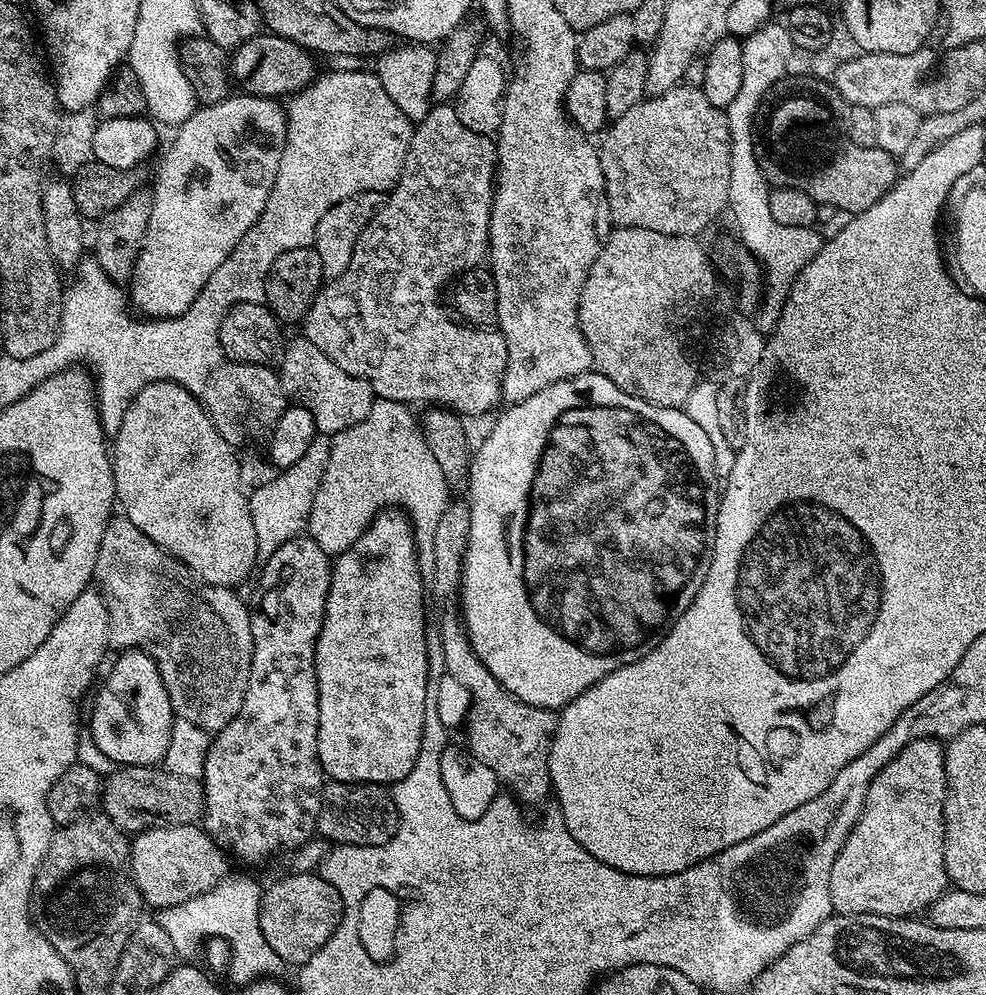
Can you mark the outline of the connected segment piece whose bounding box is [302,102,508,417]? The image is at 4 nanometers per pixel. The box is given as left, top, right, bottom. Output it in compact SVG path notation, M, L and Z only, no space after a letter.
M436 102L433 103L432 107L428 109L426 118L422 118L412 129L412 137L410 138L410 150L406 154L406 162L402 166L402 174L398 178L398 182L392 187L392 189L387 193L386 199L381 208L377 208L376 212L372 215L372 220L368 225L362 230L362 234L358 234L358 242L354 246L354 254L350 254L350 266L346 266L344 273L338 277L337 280L325 283L321 287L320 292L314 298L314 302L310 306L310 310L305 314L302 327L304 327L304 332L302 332L303 339L314 342L314 346L318 346L318 350L322 350L322 354L326 354L326 358L330 358L338 366L342 366L342 370L346 370L346 374L351 376L357 376L362 378L369 386L372 387L373 397L382 400L397 400L403 404L409 406L416 406L419 400L432 400L428 402L435 402L440 406L447 406L452 409L453 412L457 414L463 414L465 417L468 416L480 416L483 412L488 412L497 403L498 405L502 400L502 376L506 370L506 362L508 361L508 355L506 354L506 342L504 341L503 334L498 330L493 330L488 326L469 326L463 322L457 322L455 319L447 320L446 317L440 313L440 291L445 288L449 282L455 281L456 277L461 276L463 272L468 272L471 268L481 267L485 263L486 257L489 255L490 249L488 247L488 223L490 222L490 214L492 213L492 194L494 191L494 181L496 178L496 142L491 135L484 135L482 133L475 133L474 130L467 129L466 126L459 121L458 114L456 113L455 107L448 102Z

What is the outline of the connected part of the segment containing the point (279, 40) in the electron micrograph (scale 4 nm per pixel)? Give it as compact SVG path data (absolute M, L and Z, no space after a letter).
M257 34L251 36L246 42L242 42L234 49L230 56L230 76L238 85L241 84L245 93L254 96L270 96L273 98L284 98L289 94L301 92L303 88L308 87L318 75L316 69L317 57L309 52L307 48L298 46L281 36L271 34Z

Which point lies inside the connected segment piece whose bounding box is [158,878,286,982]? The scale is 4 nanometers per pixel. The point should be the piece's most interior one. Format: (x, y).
(229, 911)

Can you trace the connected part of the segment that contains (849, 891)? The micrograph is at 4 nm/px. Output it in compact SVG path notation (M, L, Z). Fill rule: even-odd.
M938 740L910 742L870 782L862 814L830 874L833 913L908 918L923 913L949 887L944 865L945 751Z

